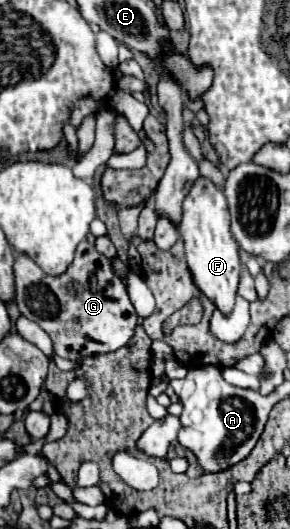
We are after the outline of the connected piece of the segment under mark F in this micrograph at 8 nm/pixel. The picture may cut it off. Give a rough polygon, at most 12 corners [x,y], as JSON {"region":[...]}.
{"region":[[206,177],[178,229],[196,287],[228,317],[240,283],[222,189]]}

